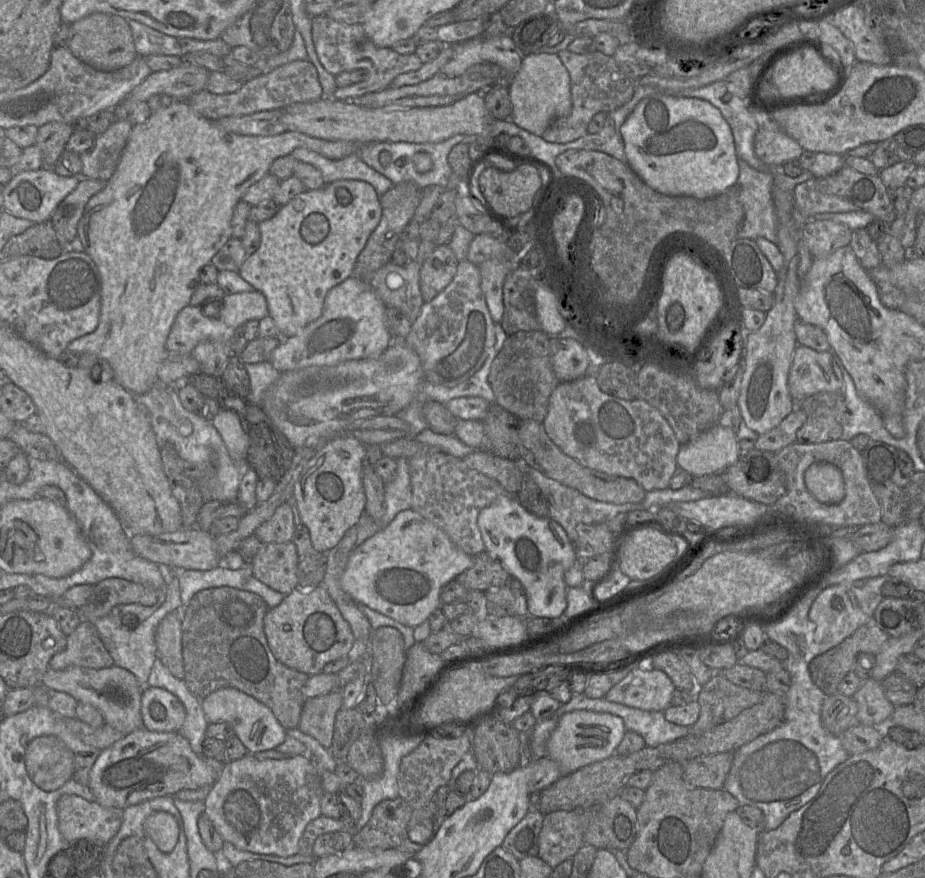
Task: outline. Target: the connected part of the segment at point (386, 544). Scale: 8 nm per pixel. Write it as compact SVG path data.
M407 509L399 512L386 527L353 550L340 578L340 586L357 604L364 604L403 625L415 628L441 607L442 588L473 564L474 556L459 549L441 528L413 509Z

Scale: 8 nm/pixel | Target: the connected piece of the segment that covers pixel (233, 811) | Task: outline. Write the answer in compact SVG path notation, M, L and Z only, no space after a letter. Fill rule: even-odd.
M248 753L223 765L218 779L204 800L204 814L223 840L237 849L256 854L290 857L298 854L299 840L307 824L322 815L320 800L323 793L320 770L303 756L259 760Z

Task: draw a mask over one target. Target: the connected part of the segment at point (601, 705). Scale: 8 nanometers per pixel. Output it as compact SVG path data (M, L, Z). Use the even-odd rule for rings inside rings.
M572 694L569 702L561 704L552 715L552 718L561 718L562 715L575 710L587 710L609 713L620 717L626 731L638 733L645 741L647 747L656 747L685 737L690 727L679 726L667 721L663 711L644 711L613 703L604 698L592 699L582 694Z

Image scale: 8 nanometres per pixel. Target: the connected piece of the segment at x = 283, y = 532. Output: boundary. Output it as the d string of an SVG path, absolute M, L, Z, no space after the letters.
M288 503L281 504L273 515L258 526L254 535L263 544L291 542L295 533L293 511Z

